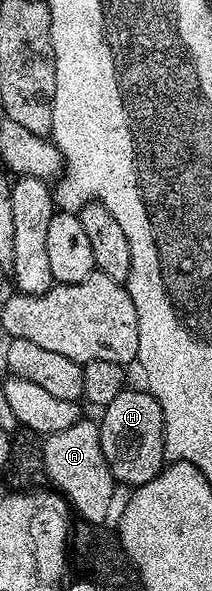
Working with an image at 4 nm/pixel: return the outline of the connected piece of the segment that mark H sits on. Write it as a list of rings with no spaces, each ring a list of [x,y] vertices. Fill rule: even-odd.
[[[125,389],[109,401],[109,405],[102,408],[97,422],[99,432],[101,433],[101,453],[105,453],[105,461],[109,461],[109,469],[113,473],[116,484],[127,486],[127,489],[134,489],[153,481],[157,473],[163,470],[165,460],[163,450],[165,449],[165,437],[163,436],[163,410],[161,405],[156,401],[154,395],[146,389],[140,391],[131,391]]]

